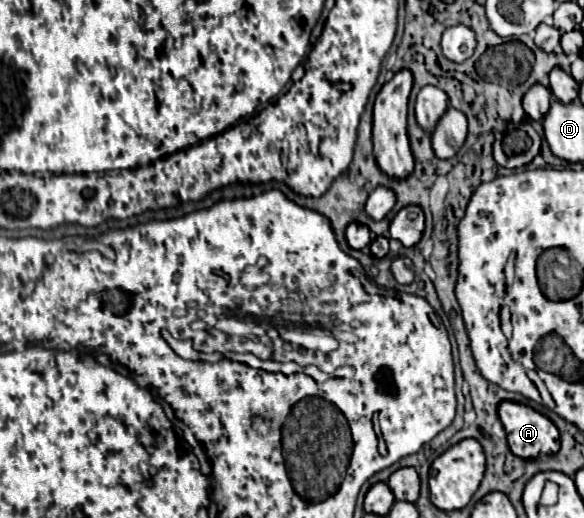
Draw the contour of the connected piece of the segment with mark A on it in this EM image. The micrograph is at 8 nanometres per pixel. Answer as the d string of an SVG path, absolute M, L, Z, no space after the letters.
M504 401L498 415L508 433L508 445L514 455L522 459L536 459L540 453L554 455L560 449L556 425L532 407Z

